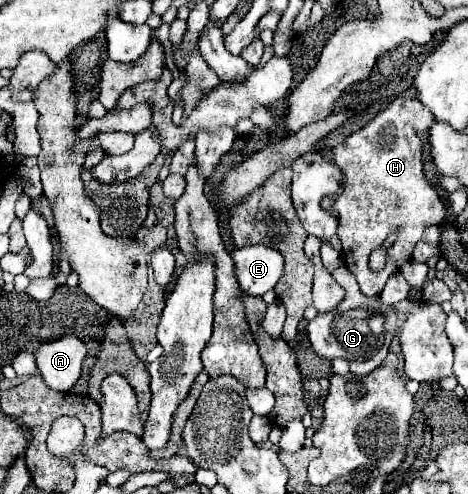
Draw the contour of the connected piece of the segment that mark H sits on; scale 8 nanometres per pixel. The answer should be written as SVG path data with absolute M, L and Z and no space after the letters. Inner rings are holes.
M395 99L365 127L333 149L333 161L343 171L343 191L333 197L333 209L339 219L337 235L343 243L343 261L367 297L381 295L387 277L411 259L411 251L421 239L423 229L445 219L445 207L437 191L423 177L421 163L423 139L433 123L433 115L417 99ZM389 235L397 239L389 245L387 265L381 273L373 273L369 269L369 255L379 249Z

